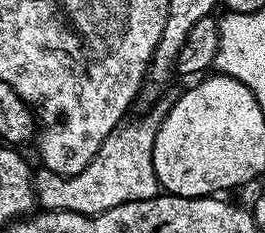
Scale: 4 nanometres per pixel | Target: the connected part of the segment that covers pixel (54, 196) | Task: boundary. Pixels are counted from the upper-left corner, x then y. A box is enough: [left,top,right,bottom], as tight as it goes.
[36,111,162,215]

